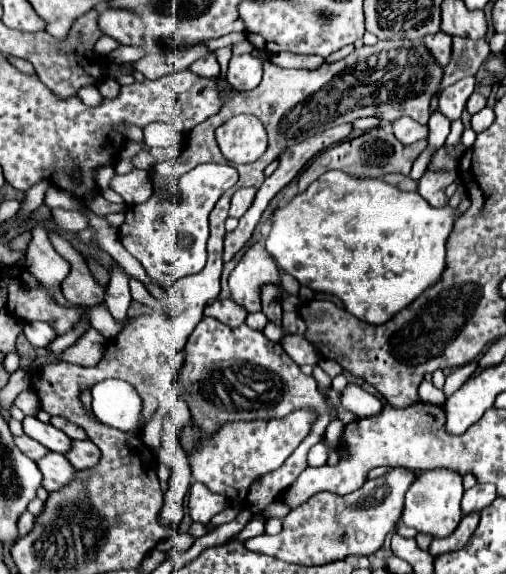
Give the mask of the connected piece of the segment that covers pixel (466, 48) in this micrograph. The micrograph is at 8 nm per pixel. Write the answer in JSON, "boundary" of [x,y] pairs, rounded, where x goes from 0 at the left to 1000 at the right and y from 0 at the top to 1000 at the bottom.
{"boundary":[[[895,66],[895,91],[891,91],[891,105],[887,111],[875,118],[875,136],[872,136],[872,150],[864,157],[864,164],[856,167],[856,181],[864,181],[868,164],[899,146],[911,136],[923,132],[939,132],[947,115],[955,111],[955,105],[966,98],[966,77],[962,70],[955,73],[931,73],[923,66]]]}

